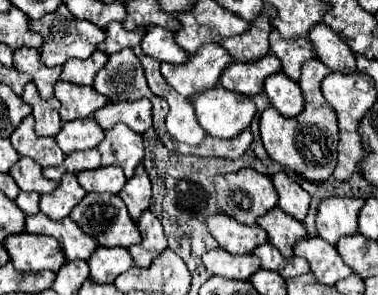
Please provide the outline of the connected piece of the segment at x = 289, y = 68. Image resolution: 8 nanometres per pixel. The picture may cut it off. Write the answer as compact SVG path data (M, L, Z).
M273 29L273 33L269 35L269 43L271 43L271 53L277 55L283 65L283 73L293 81L301 79L301 65L305 61L317 57L313 53L313 43L307 37L299 37L295 41L285 41L277 33L277 29Z

